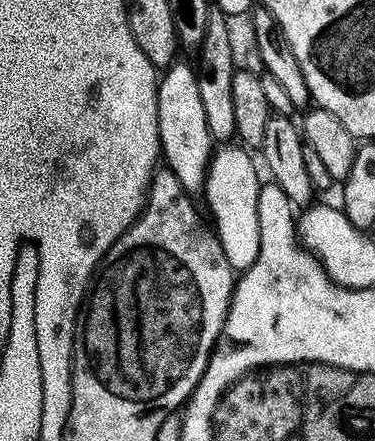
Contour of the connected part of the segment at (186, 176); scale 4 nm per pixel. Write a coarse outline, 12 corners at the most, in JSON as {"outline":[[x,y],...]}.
{"outline":[[197,71],[157,87],[161,154],[185,191],[205,185],[215,139]]}

